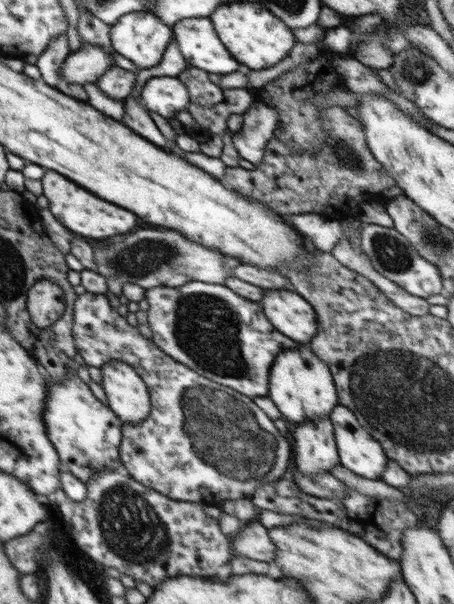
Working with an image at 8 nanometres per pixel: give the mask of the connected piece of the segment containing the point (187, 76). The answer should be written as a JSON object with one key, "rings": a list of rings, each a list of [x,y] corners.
{"rings":[[[187,66],[178,77],[189,92],[190,103],[213,107],[224,99],[223,90],[209,80],[205,71],[195,66]]]}

